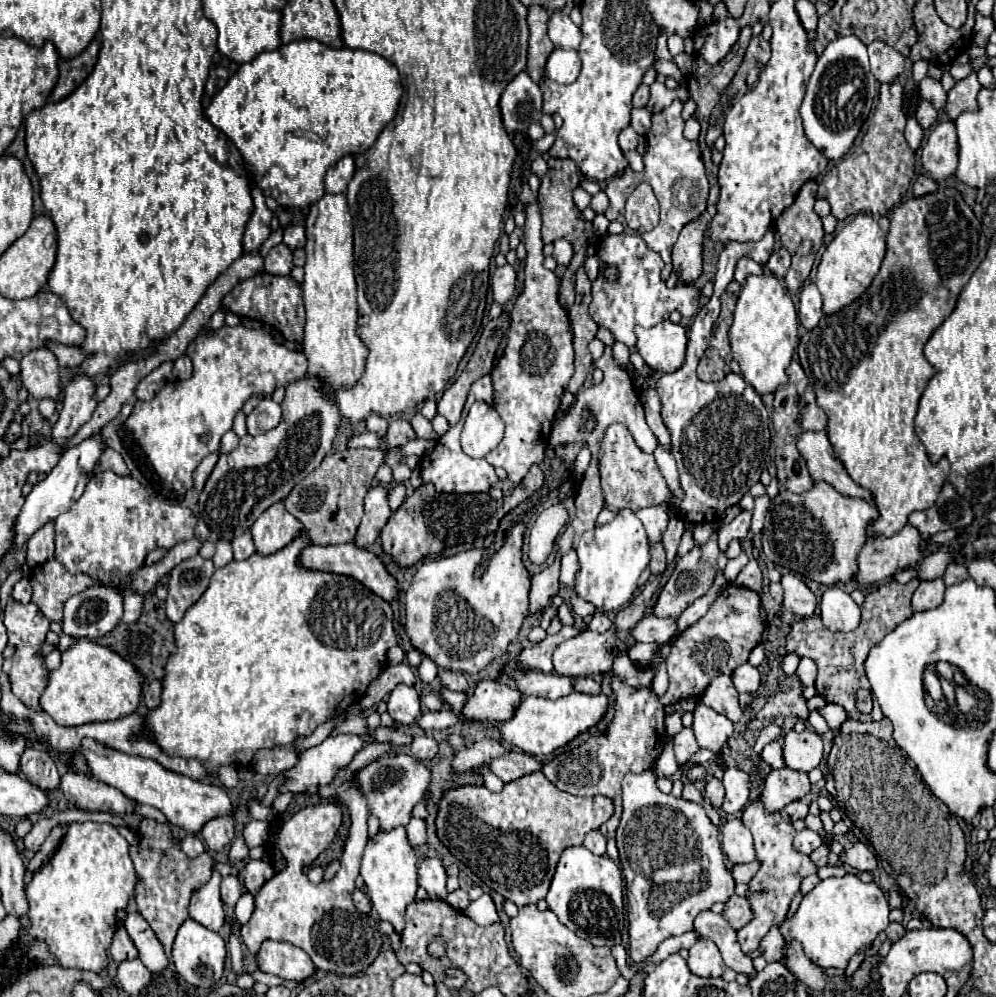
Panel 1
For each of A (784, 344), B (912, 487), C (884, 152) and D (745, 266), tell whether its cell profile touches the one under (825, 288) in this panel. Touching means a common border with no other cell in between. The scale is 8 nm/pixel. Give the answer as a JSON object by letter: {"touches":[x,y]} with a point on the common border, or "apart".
{"A":"apart","B":{"touches":[869,285]},"C":{"touches":[858,214]},"D":"apart"}

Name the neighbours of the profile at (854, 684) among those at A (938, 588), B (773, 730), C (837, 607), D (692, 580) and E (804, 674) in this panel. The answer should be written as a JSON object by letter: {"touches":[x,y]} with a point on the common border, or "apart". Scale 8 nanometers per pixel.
{"A":{"touches":[911,598]},"B":"apart","C":{"touches":[841,631]},"D":"apart","E":{"touches":[814,665]}}

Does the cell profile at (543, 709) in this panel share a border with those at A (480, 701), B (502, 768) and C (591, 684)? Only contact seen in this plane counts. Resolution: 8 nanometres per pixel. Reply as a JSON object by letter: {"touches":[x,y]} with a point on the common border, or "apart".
{"A":{"touches":[514,710]},"B":{"touches":[528,753]},"C":{"touches":[586,693]}}

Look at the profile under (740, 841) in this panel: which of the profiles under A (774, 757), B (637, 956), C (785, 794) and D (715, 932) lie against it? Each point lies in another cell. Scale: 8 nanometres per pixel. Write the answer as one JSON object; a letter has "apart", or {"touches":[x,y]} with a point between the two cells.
{"A":"apart","B":{"touches":[721,846]},"C":"apart","D":"apart"}

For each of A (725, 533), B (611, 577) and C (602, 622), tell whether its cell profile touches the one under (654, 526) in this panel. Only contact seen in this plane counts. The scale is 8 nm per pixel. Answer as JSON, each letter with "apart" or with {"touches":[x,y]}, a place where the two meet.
{"A":"apart","B":{"touches":[643,527]},"C":"apart"}

